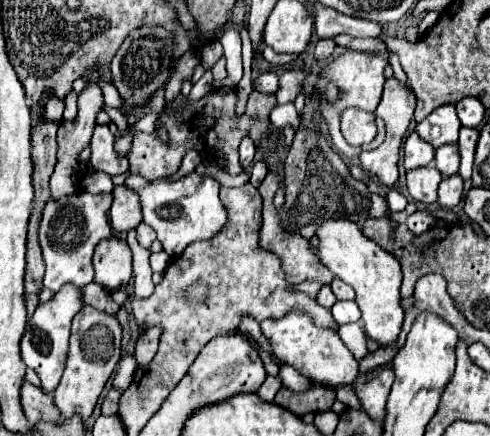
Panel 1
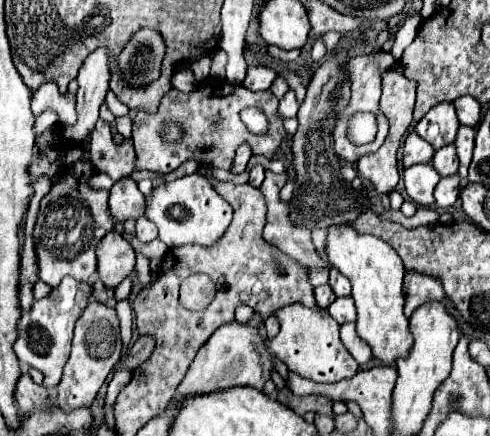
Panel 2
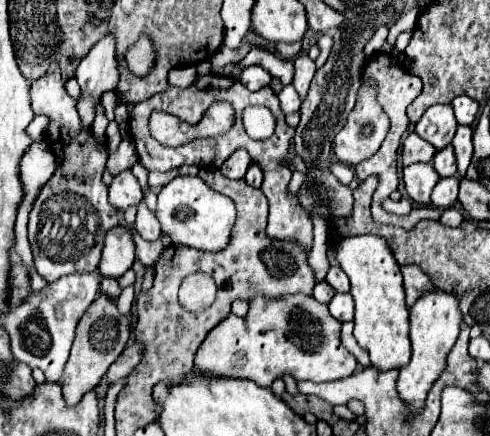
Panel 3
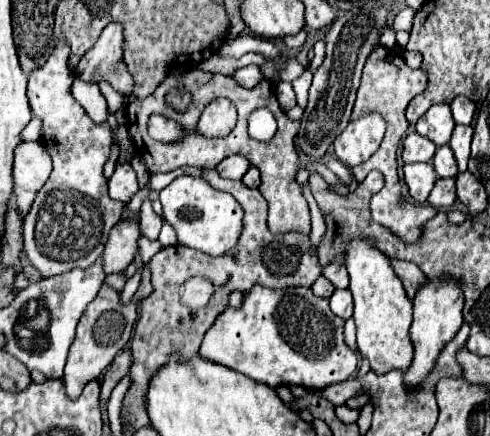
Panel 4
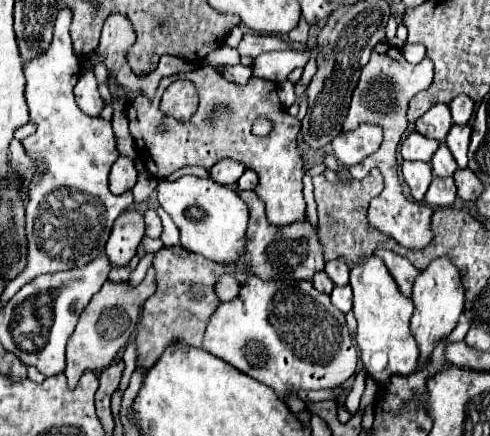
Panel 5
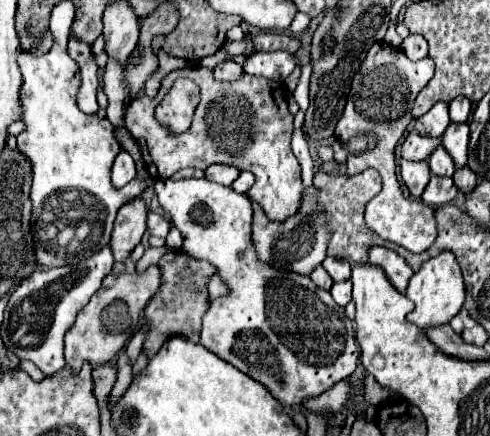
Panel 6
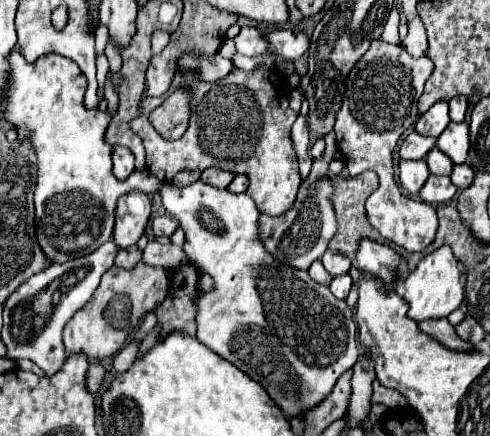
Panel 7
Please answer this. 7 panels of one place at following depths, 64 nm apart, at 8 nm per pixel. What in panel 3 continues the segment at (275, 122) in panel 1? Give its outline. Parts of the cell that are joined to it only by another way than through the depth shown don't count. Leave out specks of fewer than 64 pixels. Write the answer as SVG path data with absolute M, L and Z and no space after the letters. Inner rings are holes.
M292 84L290 86L284 86L284 90L278 94L278 98L280 98L280 108L282 108L284 114L296 112L300 108L300 104L302 104L302 100L300 100L300 96L294 90Z

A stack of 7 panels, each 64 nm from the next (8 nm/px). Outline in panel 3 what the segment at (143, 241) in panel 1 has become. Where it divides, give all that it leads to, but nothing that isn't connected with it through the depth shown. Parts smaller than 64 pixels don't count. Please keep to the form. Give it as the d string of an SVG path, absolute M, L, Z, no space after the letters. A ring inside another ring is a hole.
M146 202L138 208L136 230L144 240L158 240L160 238L160 224L156 224L156 216L152 210L148 210Z

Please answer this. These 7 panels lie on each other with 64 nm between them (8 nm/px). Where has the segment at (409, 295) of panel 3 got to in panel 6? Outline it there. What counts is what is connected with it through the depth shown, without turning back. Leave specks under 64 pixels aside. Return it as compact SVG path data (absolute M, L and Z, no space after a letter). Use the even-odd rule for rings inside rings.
M376 246L376 248L370 248L370 260L368 262L382 266L388 280L392 282L392 286L402 294L406 292L408 282L414 276L414 270L406 264L406 260L402 256L398 256L394 250Z

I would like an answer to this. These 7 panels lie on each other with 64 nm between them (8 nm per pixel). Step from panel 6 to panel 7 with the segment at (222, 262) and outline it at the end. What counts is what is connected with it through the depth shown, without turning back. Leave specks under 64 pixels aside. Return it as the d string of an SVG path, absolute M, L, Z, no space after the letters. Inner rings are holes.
M196 180L188 186L162 184L158 194L162 196L162 206L178 222L186 234L184 252L202 272L208 272L214 278L214 292L200 292L196 298L198 306L198 334L196 338L214 350L218 356L246 372L256 380L270 398L284 410L288 418L314 408L324 400L334 388L336 380L350 370L358 360L358 328L354 314L348 310L346 302L336 300L328 286L316 284L308 272L300 272L278 260L272 260L258 238L258 210L254 200L246 194L232 194L226 188L216 188ZM258 284L270 284L270 300L262 298Z

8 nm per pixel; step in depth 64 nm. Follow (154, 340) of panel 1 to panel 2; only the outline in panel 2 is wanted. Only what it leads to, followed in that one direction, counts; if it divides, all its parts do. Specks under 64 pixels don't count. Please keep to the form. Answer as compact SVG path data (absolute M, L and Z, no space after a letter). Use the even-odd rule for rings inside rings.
M140 336L132 348L130 348L130 356L124 360L124 364L130 368L130 370L136 370L140 364L144 364L150 356L152 356L152 350L154 350L156 342L152 336Z

